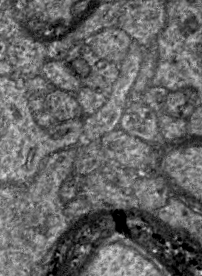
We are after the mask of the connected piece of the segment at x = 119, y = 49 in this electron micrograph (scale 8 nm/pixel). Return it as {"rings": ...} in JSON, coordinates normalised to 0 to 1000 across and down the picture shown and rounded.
{"rings":[[[589,98],[530,101],[460,127],[436,159],[500,214],[594,232],[624,207],[653,138]]]}

